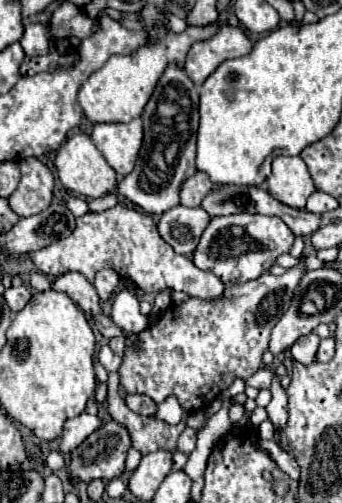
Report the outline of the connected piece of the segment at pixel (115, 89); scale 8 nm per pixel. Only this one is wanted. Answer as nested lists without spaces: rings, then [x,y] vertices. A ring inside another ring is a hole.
[[[216,21],[204,27],[188,27],[182,33],[174,33],[172,29],[166,29],[166,35],[162,39],[156,39],[154,43],[148,43],[130,55],[112,55],[106,61],[106,65],[98,69],[96,73],[92,73],[78,91],[78,103],[82,105],[84,115],[92,123],[130,123],[132,119],[140,117],[164,69],[168,65],[176,65],[182,69],[190,47],[196,41],[214,37],[222,25],[226,23]]]

